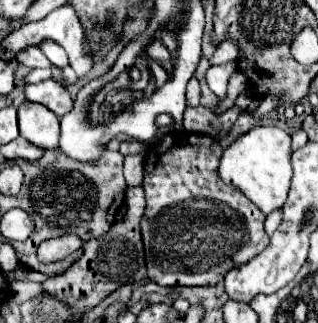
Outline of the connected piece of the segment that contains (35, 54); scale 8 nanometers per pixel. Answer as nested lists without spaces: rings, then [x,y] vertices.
[[[29,46],[21,50],[17,54],[16,60],[31,69],[50,67],[50,61],[42,53],[38,46]]]

